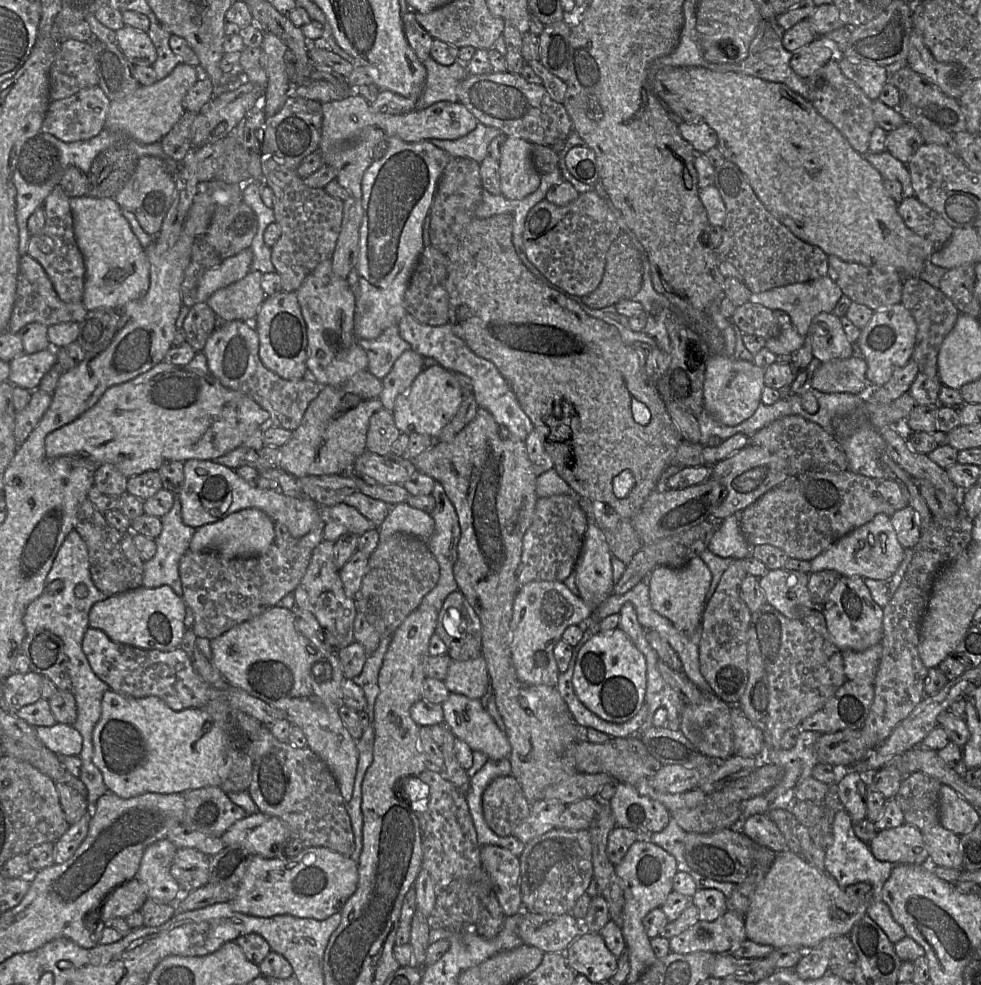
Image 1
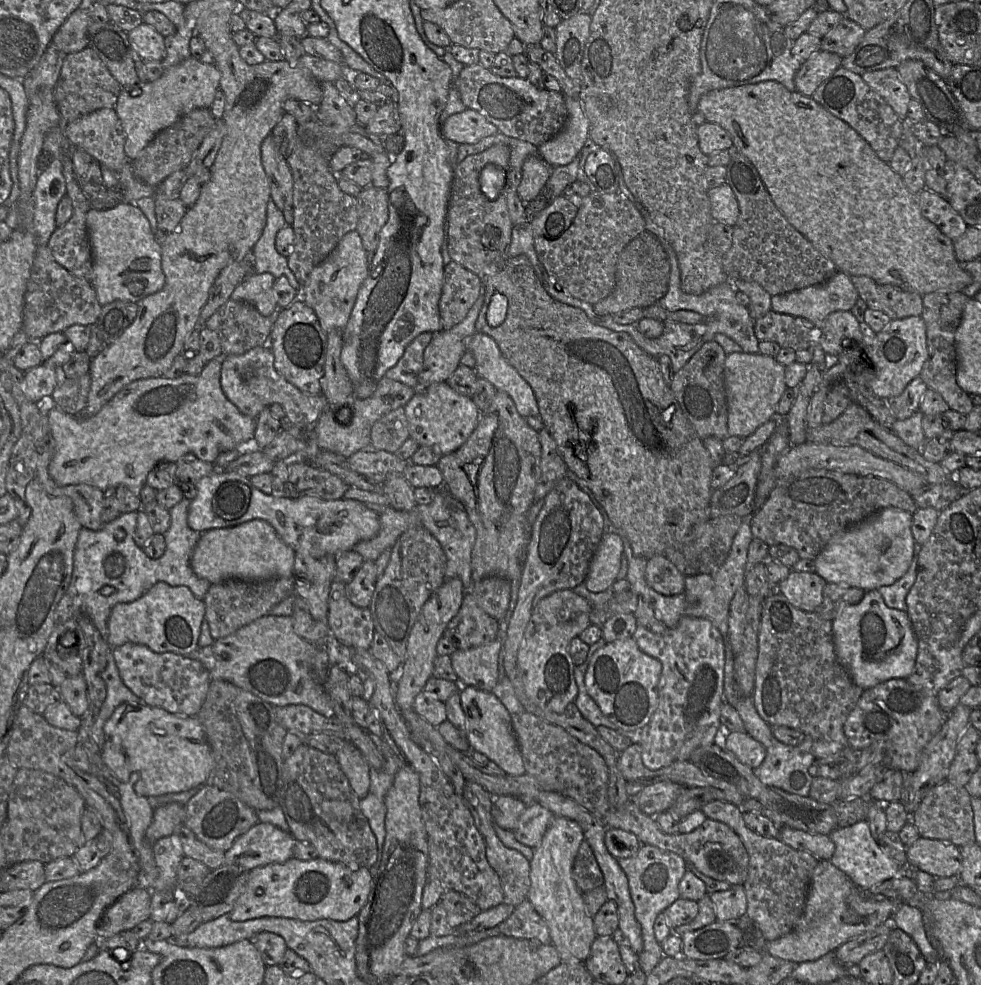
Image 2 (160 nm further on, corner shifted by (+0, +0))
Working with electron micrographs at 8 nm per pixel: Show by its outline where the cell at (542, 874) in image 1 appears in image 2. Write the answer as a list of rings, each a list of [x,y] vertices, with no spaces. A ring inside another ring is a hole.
[[[585,839],[581,842],[574,861],[573,878],[583,894],[604,884],[603,873],[591,846]]]

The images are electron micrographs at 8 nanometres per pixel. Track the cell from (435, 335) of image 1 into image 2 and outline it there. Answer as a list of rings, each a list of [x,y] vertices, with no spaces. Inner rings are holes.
[[[476,332],[466,337],[464,344],[474,358],[473,369],[478,377],[488,380],[497,391],[507,393],[522,417],[539,415],[538,404],[531,386],[507,362],[493,338]]]

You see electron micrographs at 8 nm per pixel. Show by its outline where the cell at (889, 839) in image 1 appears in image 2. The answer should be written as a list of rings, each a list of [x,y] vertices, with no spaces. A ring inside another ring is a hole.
[[[919,837],[906,849],[908,868],[925,871],[935,878],[958,876],[960,848],[941,840]]]

